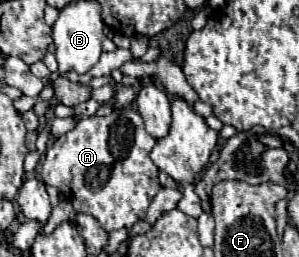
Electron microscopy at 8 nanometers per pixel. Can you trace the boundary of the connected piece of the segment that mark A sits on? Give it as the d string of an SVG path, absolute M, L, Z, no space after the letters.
M133 108L113 110L109 116L89 116L77 122L73 130L59 136L45 152L45 162L41 166L41 178L45 184L59 190L59 194L69 200L77 212L91 214L99 224L113 232L119 228L131 228L147 212L153 196L159 192L159 170L151 162L149 152L155 146L155 138L145 130L143 118Z

